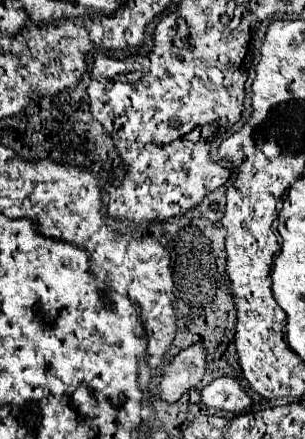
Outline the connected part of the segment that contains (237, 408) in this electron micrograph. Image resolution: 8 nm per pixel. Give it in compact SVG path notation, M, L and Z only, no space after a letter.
M232 377L214 379L210 385L206 385L200 391L200 401L206 407L218 409L218 411L232 411L232 413L242 413L252 405L252 399Z

